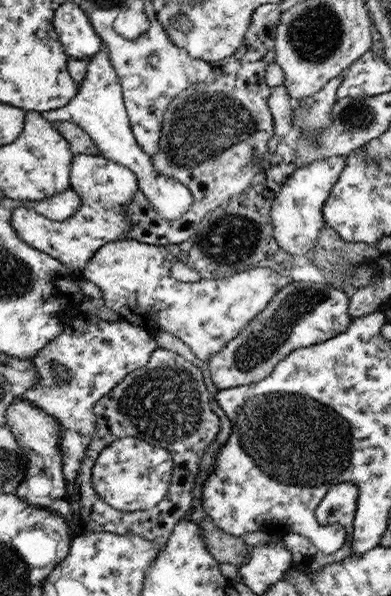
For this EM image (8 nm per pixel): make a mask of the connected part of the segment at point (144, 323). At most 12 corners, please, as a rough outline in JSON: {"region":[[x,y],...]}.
{"region":[[109,242],[81,273],[105,305],[210,360],[280,289],[254,268],[180,282],[176,257]]}

